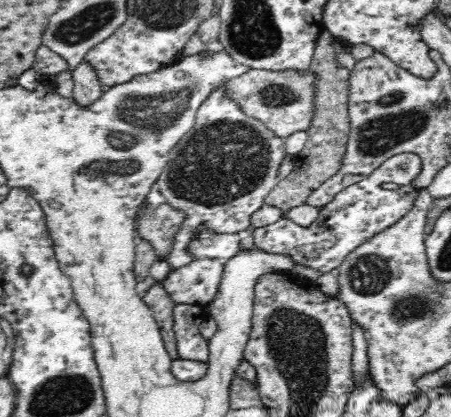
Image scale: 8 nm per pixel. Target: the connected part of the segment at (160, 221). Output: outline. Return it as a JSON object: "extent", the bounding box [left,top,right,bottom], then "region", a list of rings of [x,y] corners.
{"extent":[136,203,185,259],"region":[[[144,203],[141,204],[137,214],[136,235],[149,241],[153,245],[153,252],[157,253],[157,258],[163,259],[172,249],[174,236],[181,228],[185,213],[163,203],[152,212],[151,216],[147,215],[147,207]]]}

